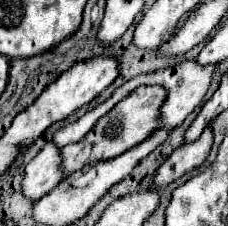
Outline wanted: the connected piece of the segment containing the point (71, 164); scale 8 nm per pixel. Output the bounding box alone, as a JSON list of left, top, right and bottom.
[60,87,166,175]

